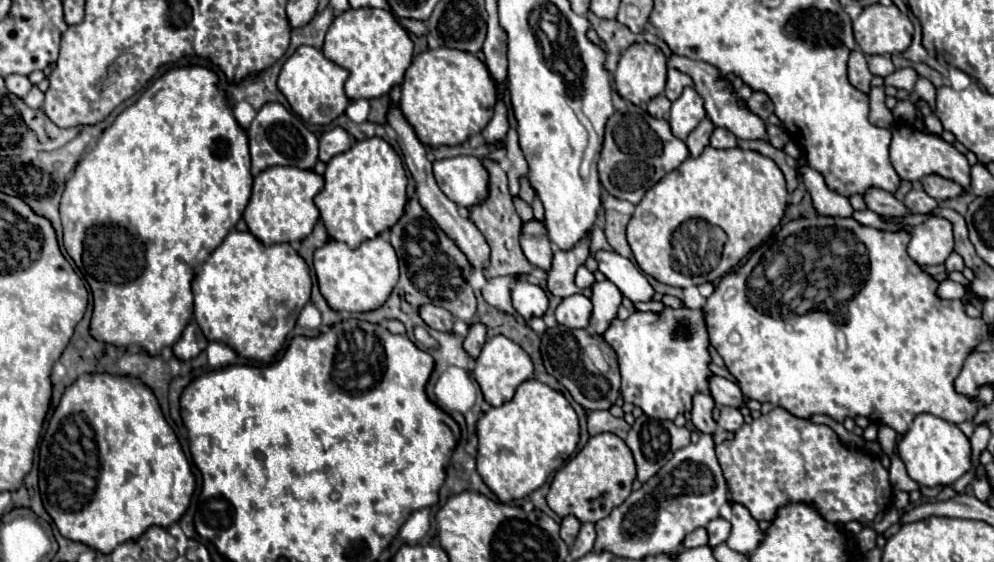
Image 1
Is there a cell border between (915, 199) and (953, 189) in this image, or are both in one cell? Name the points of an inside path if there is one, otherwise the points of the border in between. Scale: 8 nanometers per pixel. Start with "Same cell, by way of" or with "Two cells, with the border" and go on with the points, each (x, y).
Two cells, with the border (920, 185), (924, 189), (924, 192), (928, 194), (928, 196), (935, 198), (937, 201), (941, 203)

